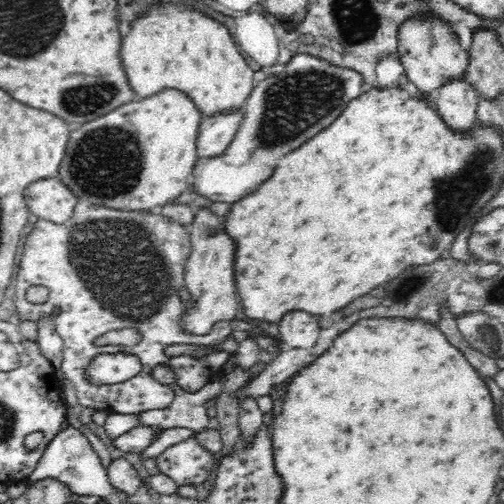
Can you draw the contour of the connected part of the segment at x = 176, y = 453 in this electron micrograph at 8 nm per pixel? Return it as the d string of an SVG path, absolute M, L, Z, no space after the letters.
M194 436L168 447L157 456L160 470L178 484L200 484L213 474L214 455Z

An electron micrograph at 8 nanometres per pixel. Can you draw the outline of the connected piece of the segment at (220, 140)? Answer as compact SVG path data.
M244 105L226 107L206 116L198 136L198 156L211 157L222 154L238 134L244 118Z

